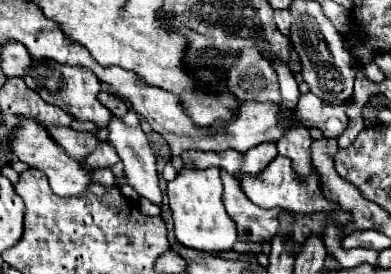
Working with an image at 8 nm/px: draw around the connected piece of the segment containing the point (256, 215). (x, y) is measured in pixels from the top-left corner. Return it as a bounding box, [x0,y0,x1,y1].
[220,169,282,243]

